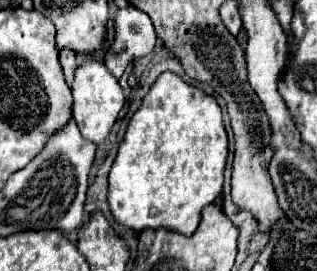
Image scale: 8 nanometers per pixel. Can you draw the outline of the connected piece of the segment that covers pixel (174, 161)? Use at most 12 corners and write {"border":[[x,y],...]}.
{"border":[[165,71],[109,171],[129,229],[189,237],[223,189],[227,133]]}

